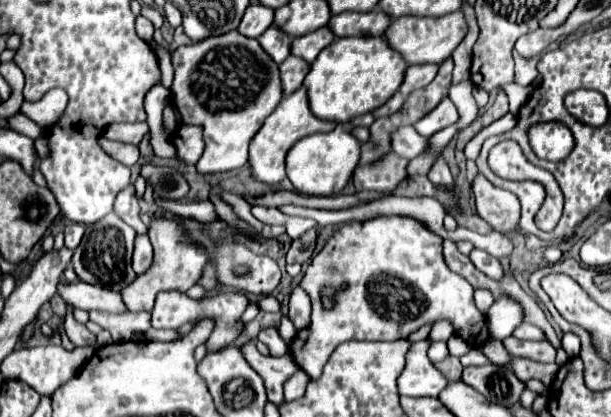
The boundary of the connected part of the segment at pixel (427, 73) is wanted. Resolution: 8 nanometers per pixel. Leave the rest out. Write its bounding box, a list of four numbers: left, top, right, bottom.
[399,64,439,96]

